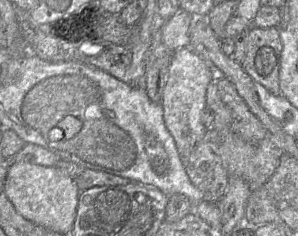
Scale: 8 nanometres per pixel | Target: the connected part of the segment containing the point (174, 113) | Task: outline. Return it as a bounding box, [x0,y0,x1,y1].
[161,47,212,158]

